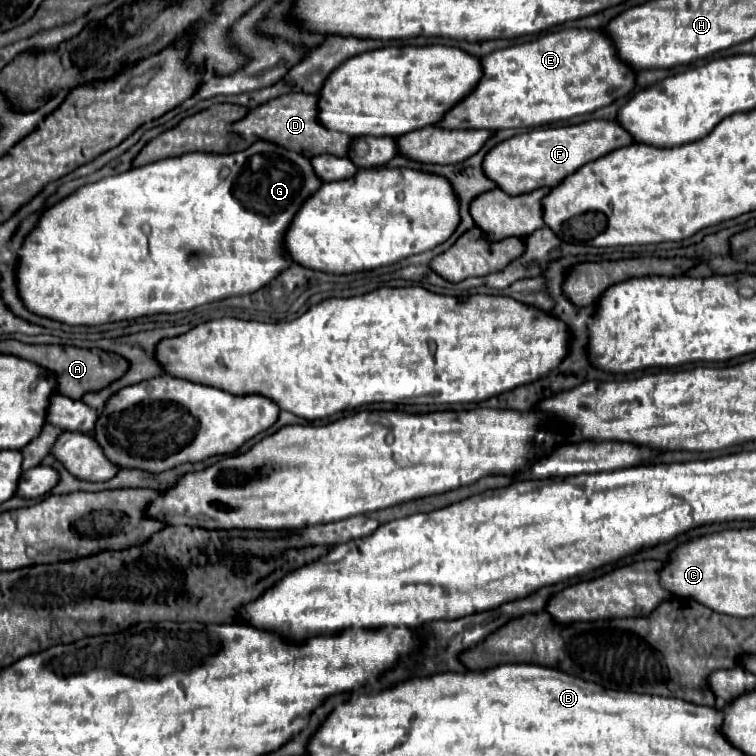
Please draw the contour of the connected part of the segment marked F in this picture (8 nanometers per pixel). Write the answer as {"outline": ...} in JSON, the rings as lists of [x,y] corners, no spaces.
{"outline":[[[587,121],[579,125],[537,129],[523,135],[515,135],[497,147],[493,147],[483,161],[483,171],[509,195],[523,195],[539,187],[557,187],[567,175],[573,175],[585,163],[631,145],[633,135],[625,131],[617,121]]]}

